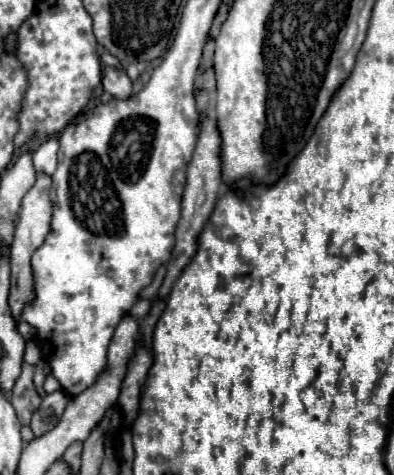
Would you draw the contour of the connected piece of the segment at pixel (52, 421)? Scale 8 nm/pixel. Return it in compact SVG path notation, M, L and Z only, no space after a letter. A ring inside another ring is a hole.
M57 390L43 398L39 410L35 412L35 416L31 420L31 428L33 428L35 436L43 436L45 432L53 430L59 424L63 410L67 406L67 400L69 400L69 396L63 390Z

